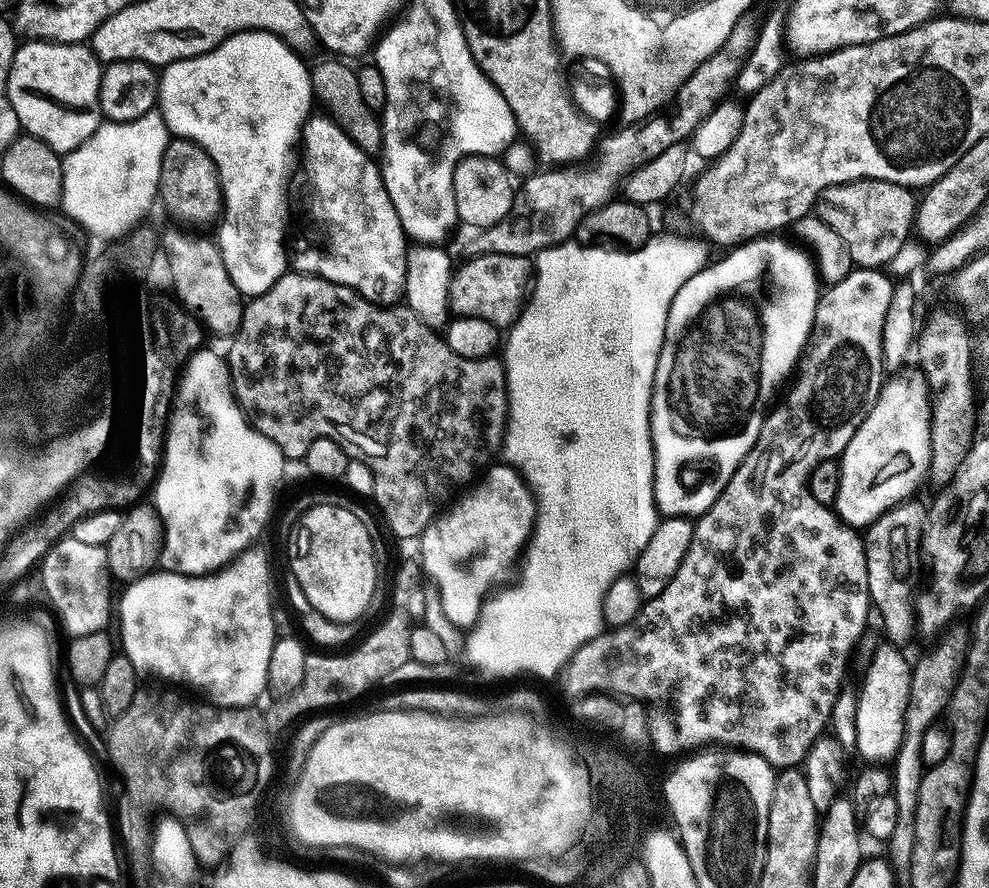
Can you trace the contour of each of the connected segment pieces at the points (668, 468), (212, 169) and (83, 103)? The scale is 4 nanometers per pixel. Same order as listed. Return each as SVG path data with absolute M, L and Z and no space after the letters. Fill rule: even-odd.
M757 238L737 243L731 250L725 251L728 253L717 264L709 263L698 274L694 274L694 278L690 278L682 286L682 290L678 290L678 294L674 294L674 302L670 306L670 314L666 318L666 334L662 342L662 350L658 354L658 370L654 372L652 405L648 411L652 445L654 446L654 462L656 463L654 498L656 499L656 511L661 517L699 518L706 514L706 510L710 510L710 506L714 506L714 502L720 497L722 490L726 490L730 478L734 478L734 470L738 470L738 466L744 461L746 454L750 454L764 425L764 417L769 411L770 405L777 399L776 391L780 387L782 387L781 389L785 387L786 381L795 373L800 363L804 349L808 347L808 338L812 335L814 326L814 314L822 295L822 281L816 271L813 257L803 247L795 248L794 245L787 244L784 240L776 239L780 238Z
M169 139L166 154L162 154L159 199L172 212L185 216L192 224L215 225L224 211L224 191L220 175L206 150L193 140Z
M34 39L21 43L8 75L8 101L10 106L14 106L14 114L18 114L21 129L59 154L67 154L82 146L82 142L86 142L86 138L90 138L90 134L94 134L102 123L99 106L101 71L100 59L87 43L56 44L53 40Z

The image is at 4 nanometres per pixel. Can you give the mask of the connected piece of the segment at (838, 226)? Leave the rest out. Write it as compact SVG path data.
M855 180L849 184L823 188L816 197L814 216L830 226L838 238L842 238L855 267L880 270L891 265L892 260L909 243L908 232L910 236L914 228L917 203L913 189L903 188L894 182Z

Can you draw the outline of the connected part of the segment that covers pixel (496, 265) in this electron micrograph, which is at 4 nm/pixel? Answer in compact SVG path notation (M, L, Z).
M479 254L457 267L450 282L448 307L456 316L486 318L504 330L515 324L530 295L534 283L534 264L529 257L514 254Z

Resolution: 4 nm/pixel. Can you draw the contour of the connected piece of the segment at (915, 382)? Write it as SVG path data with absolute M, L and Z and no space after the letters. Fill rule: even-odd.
M919 371L909 376L898 374L894 382L885 383L880 390L880 397L872 407L872 412L866 414L862 426L850 438L846 450L838 457L840 466L840 481L838 482L838 498L834 511L843 524L848 524L857 530L867 530L882 514L889 512L904 500L913 499L917 495L916 487L925 483L928 467L932 461L932 405L928 381Z

